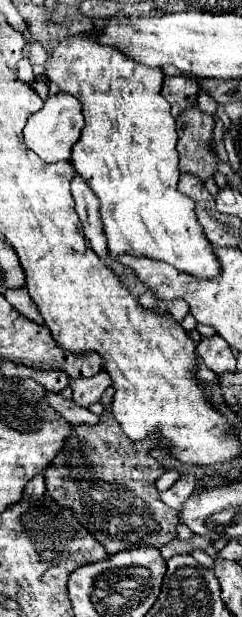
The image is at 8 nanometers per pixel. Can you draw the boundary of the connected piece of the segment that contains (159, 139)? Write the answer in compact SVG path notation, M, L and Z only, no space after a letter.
M93 28L69 36L69 40L61 40L45 64L45 76L57 82L63 92L75 94L75 98L83 104L85 128L79 144L73 148L71 164L79 174L83 174L91 190L95 190L101 200L101 220L109 252L113 256L133 254L163 260L191 276L213 278L219 274L219 262L215 260L213 246L195 218L191 200L177 190L179 152L175 148L175 120L169 112L167 100L161 96L165 74L161 68L153 68L125 56L119 48L111 48L111 44L101 44L99 36L101 32Z

